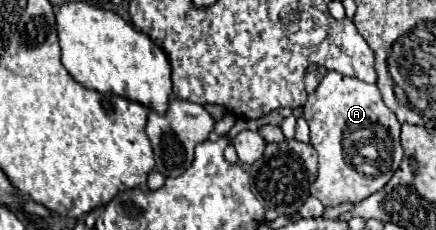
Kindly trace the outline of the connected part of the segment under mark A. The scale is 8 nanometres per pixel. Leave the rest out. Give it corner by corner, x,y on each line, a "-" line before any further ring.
328,71
316,91
308,95
308,101
304,105
304,119
310,125
310,143
318,153
318,177
310,185
310,195
319,199
326,208
342,203
357,204
374,191
380,191
402,161
400,123
396,115
382,103
382,95
376,85
344,77
336,71

